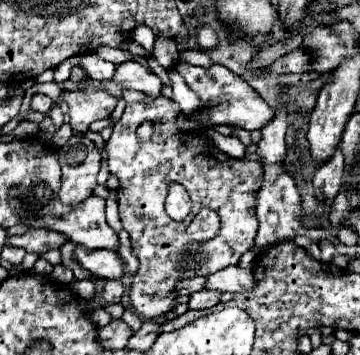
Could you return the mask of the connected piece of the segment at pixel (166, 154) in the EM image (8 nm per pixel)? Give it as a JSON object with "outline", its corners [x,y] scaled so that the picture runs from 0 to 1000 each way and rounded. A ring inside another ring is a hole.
{"outline":[[[456,270],[356,293],[339,332],[311,361],[311,383],[294,394],[300,468],[333,501],[322,535],[333,620],[344,648],[361,659],[367,699],[389,732],[389,755],[361,806],[361,873],[394,901],[422,901],[489,862],[483,806],[494,789],[578,777],[639,744],[661,744],[667,721],[706,693],[717,648],[706,603],[706,546],[728,507],[728,473],[717,456],[639,445],[567,377],[500,377],[483,344],[494,315],[494,287]],[[400,338],[433,349],[433,372],[411,400],[378,389],[378,361]],[[467,513],[506,518],[533,558],[533,597],[506,625],[472,620],[456,597]],[[556,586],[589,586],[617,620],[606,665],[567,687],[517,670],[517,637]]]}

